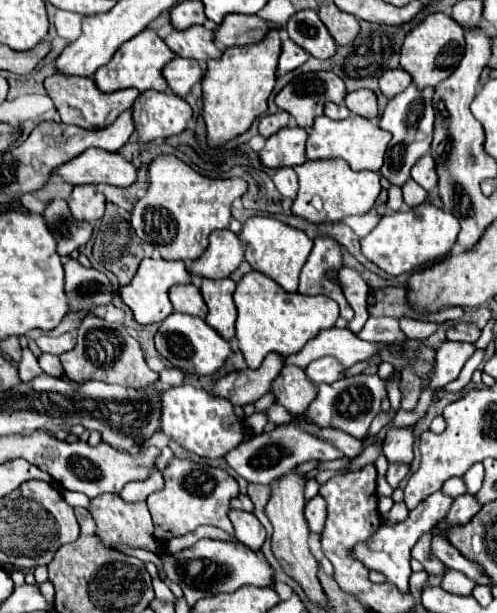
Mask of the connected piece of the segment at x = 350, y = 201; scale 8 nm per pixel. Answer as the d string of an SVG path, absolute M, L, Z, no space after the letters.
M307 160L295 168L299 176L299 192L293 202L293 214L309 222L337 222L349 214L367 214L381 192L381 176L377 172L353 172L345 160Z

